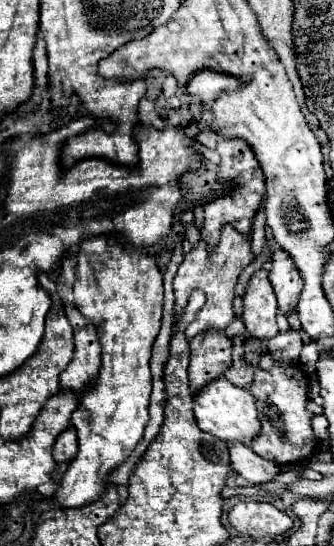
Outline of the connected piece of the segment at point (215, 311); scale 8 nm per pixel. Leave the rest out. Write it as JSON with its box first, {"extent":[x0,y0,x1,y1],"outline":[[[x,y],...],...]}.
{"extent":[173,227,251,339],"outline":[[[223,227],[221,233],[221,241],[219,245],[209,253],[205,243],[199,241],[199,245],[195,249],[191,249],[191,253],[183,259],[183,263],[179,265],[179,271],[173,279],[173,291],[175,291],[175,305],[173,305],[173,331],[177,321],[183,315],[183,309],[189,303],[189,295],[193,291],[203,291],[205,293],[205,305],[201,307],[197,319],[185,329],[187,339],[193,339],[195,335],[203,333],[203,331],[225,331],[227,325],[235,319],[233,313],[233,299],[235,299],[235,283],[241,275],[241,271],[251,263],[251,251],[249,251],[249,239],[243,237],[241,233],[237,233],[233,227]]]}

